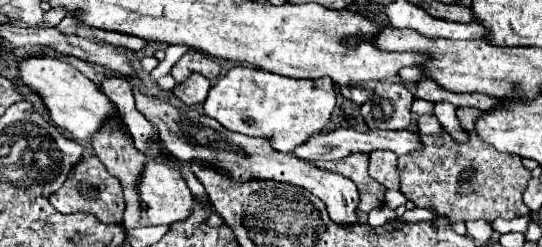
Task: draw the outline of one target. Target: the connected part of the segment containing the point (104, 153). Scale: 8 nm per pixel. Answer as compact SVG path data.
M112 122L106 124L106 126L96 134L96 138L92 138L92 148L94 148L96 156L100 158L100 162L106 166L106 170L108 170L114 178L118 178L120 184L122 184L124 202L126 202L122 226L124 226L126 230L136 228L138 222L140 222L140 214L142 214L142 210L144 210L144 208L142 208L142 202L140 202L140 194L138 194L138 190L136 190L136 182L140 182L140 174L144 172L146 156L140 154L140 152L134 148L134 144L126 138L126 134L122 134L122 132L118 130L118 126L112 126Z

